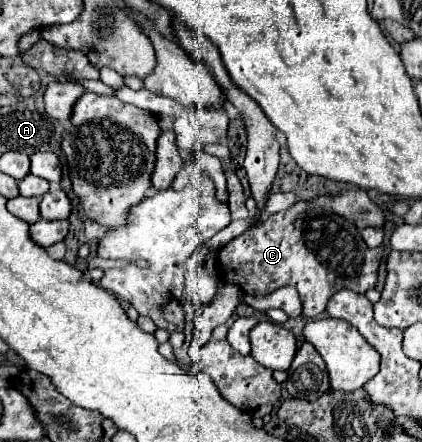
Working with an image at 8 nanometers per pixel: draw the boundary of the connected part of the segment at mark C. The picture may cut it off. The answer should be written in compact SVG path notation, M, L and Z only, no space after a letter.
M298 201L290 209L270 215L252 231L242 233L240 237L226 243L224 249L220 249L218 253L218 271L220 277L224 273L226 279L232 277L236 283L240 283L242 291L252 297L270 295L272 291L284 285L294 285L300 293L302 315L318 317L320 313L326 311L328 299L340 289L350 289L354 293L366 293L368 289L374 289L378 281L378 267L382 263L382 255L384 255L384 245L376 249L368 249L356 225L352 225L352 221L336 215L332 209L322 207L318 201Z

